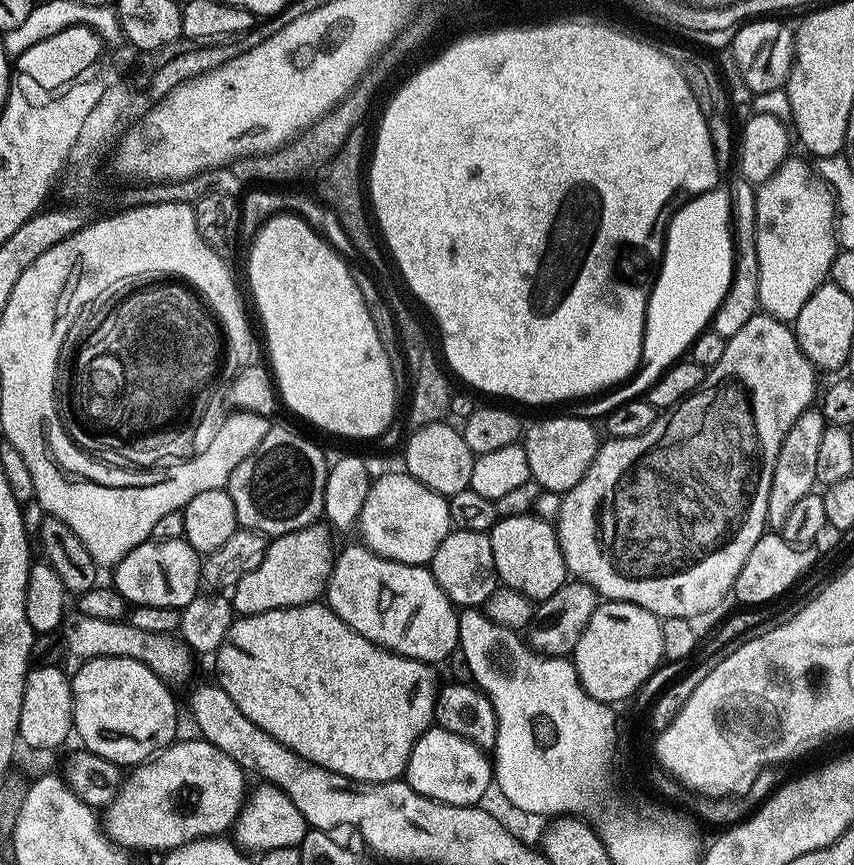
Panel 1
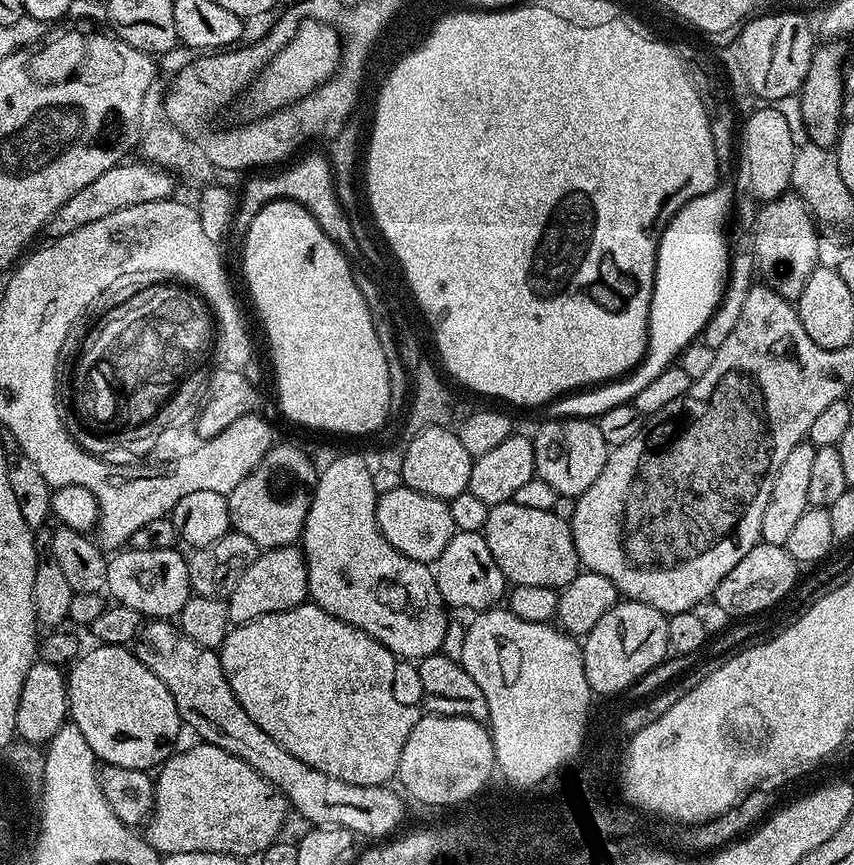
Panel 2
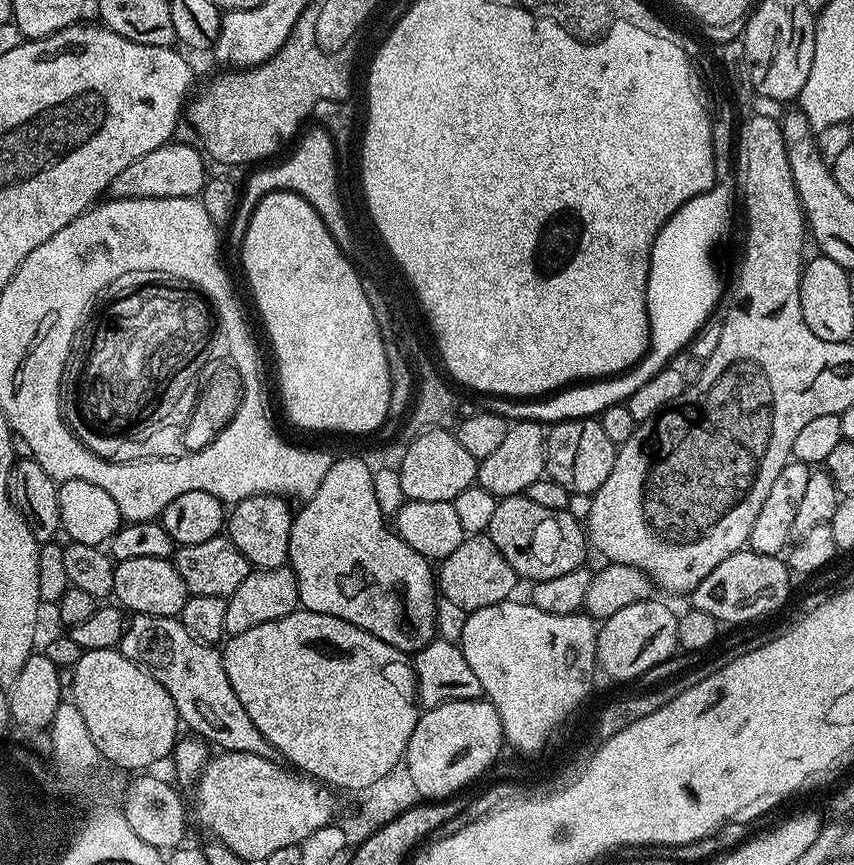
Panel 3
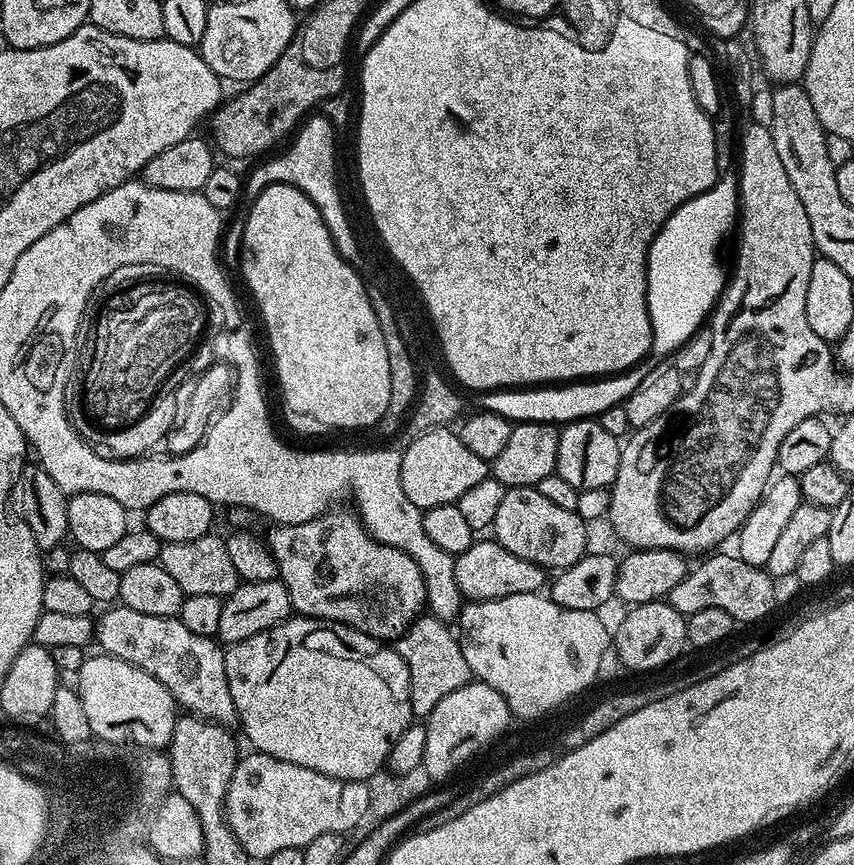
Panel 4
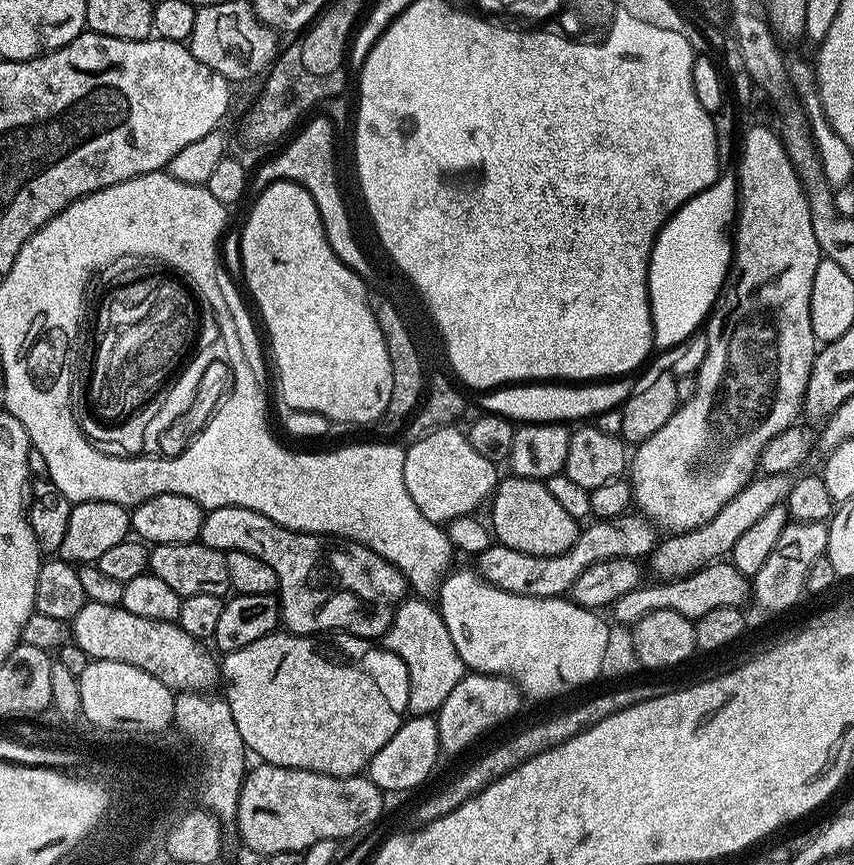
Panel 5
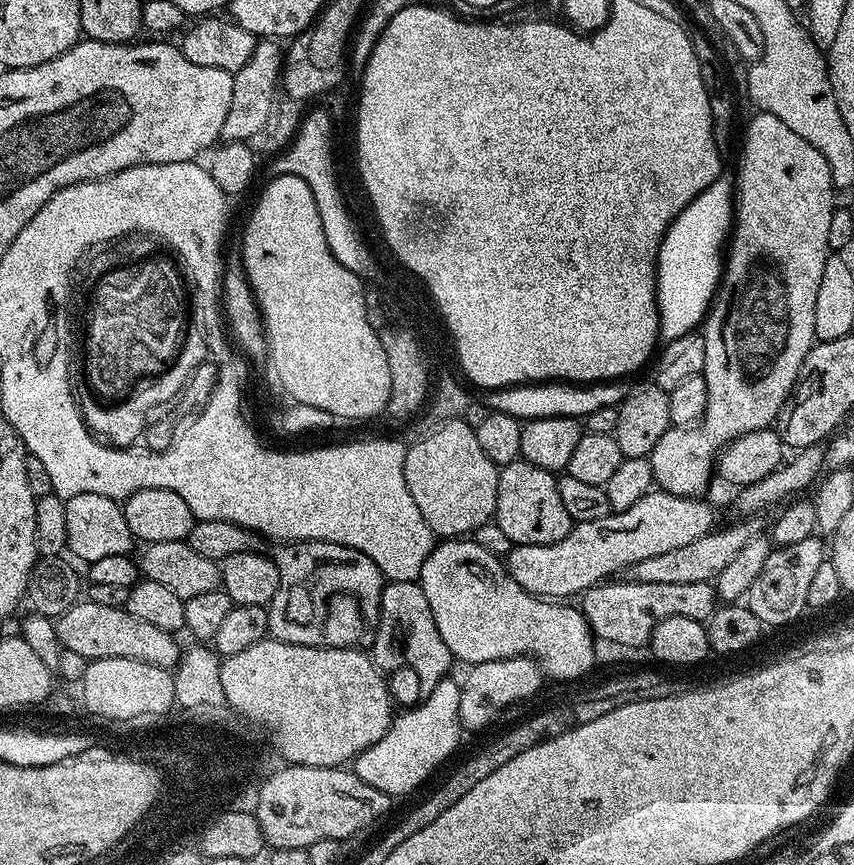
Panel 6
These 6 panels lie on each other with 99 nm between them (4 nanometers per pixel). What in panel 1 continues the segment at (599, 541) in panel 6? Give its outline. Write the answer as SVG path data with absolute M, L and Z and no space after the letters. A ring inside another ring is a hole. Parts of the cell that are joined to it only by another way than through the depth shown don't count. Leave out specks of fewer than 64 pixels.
M468 528L452 530L438 546L430 565L430 571L453 605L463 606L468 610L482 606L498 587L491 535L488 532L471 532Z

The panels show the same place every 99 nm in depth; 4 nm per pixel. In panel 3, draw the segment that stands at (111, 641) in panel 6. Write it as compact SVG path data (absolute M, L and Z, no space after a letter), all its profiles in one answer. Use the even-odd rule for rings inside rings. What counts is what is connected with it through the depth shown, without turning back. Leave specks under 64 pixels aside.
M133 615L121 635L118 651L145 668L169 692L177 717L183 723L185 720L197 737L226 752L249 752L273 759L272 743L254 726L246 706L238 702L230 678L226 678L223 655L213 645L190 638L177 617Z

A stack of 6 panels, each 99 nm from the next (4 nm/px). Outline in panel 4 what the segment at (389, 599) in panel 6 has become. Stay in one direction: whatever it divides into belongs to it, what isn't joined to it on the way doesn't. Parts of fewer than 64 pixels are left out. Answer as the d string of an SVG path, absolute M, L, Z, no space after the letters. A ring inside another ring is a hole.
M421 614L409 626L404 635L395 641L396 653L406 662L410 674L410 698L412 715L426 718L446 698L446 694L454 694L462 686L473 679L470 666L466 666L466 658L462 658L460 642L455 631L452 632L447 623L431 614Z

